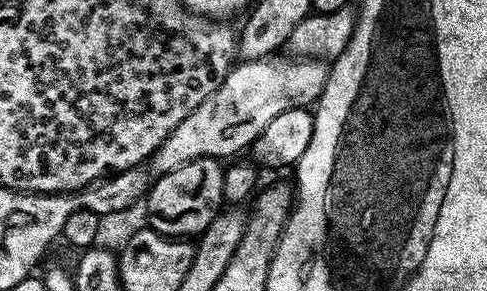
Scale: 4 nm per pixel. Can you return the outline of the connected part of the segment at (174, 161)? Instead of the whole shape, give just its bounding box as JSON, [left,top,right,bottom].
[152,55,328,175]

